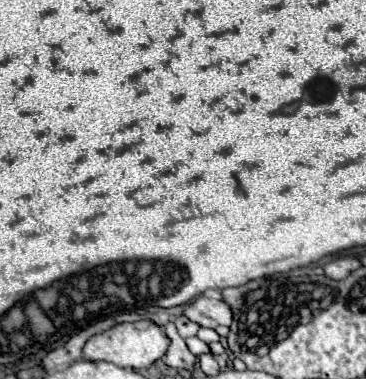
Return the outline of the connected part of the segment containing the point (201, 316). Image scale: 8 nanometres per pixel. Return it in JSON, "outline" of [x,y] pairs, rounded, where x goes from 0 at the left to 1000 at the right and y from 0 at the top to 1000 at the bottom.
{"outline":[[[544,781],[522,802],[511,802],[500,828],[516,844],[527,844],[560,865],[593,865],[598,855],[631,860],[631,844],[637,844],[637,823],[631,823],[631,813],[620,813],[620,797],[587,792],[587,786],[560,786],[560,781]]]}

